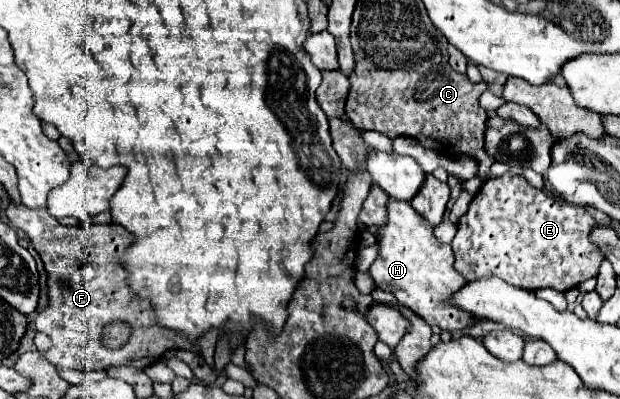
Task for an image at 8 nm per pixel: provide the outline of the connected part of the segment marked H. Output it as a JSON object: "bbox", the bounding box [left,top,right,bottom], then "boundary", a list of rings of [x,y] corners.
{"bbox":[369,198,473,332],"boundary":[[[389,198],[387,224],[377,228],[379,254],[369,268],[369,274],[379,288],[391,292],[403,306],[409,306],[429,326],[439,326],[447,332],[463,330],[473,324],[473,316],[461,308],[445,304],[445,300],[467,280],[461,278],[461,274],[457,274],[453,268],[451,246],[441,244],[433,230],[433,224],[429,224],[417,210],[413,210],[409,202]]]}

